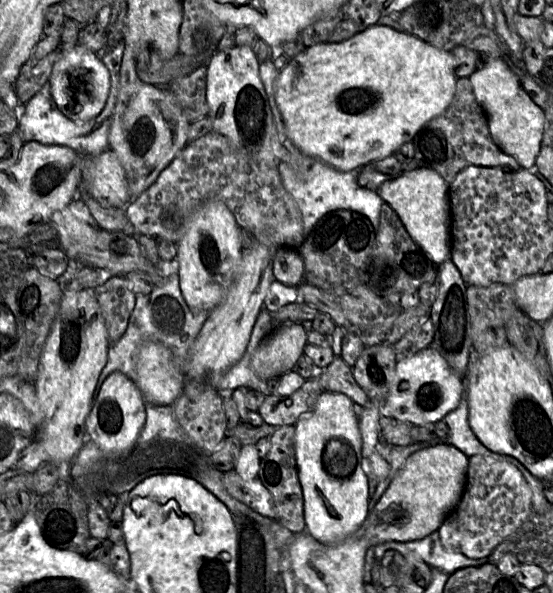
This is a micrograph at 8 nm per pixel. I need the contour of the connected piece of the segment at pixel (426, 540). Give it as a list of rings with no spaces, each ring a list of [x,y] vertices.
[[[437,531],[418,540],[406,542],[388,541],[378,544],[374,547],[375,560],[380,560],[387,550],[396,550],[403,556],[414,554],[432,569],[438,569],[446,574],[452,574],[465,567],[481,566],[488,561],[488,557],[470,559],[461,553],[446,550],[441,544]]]

